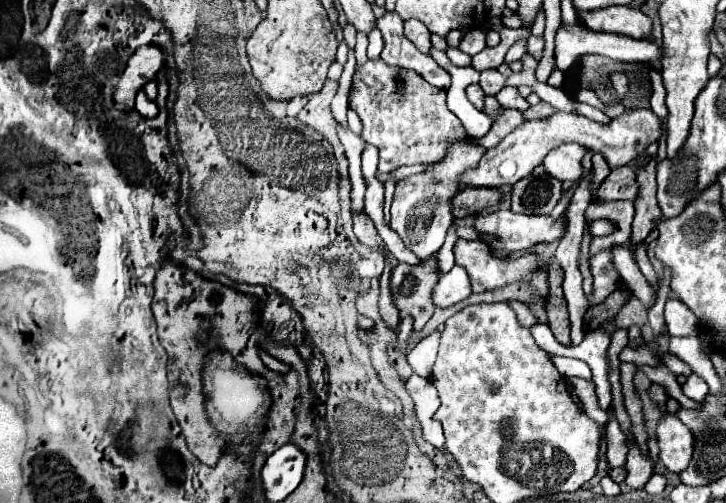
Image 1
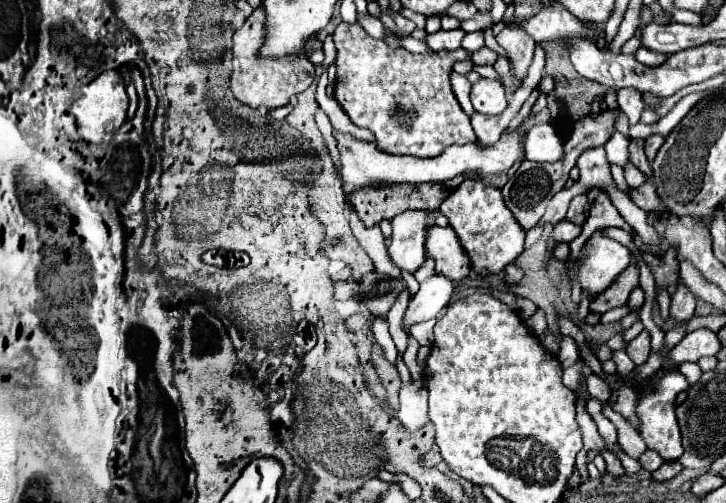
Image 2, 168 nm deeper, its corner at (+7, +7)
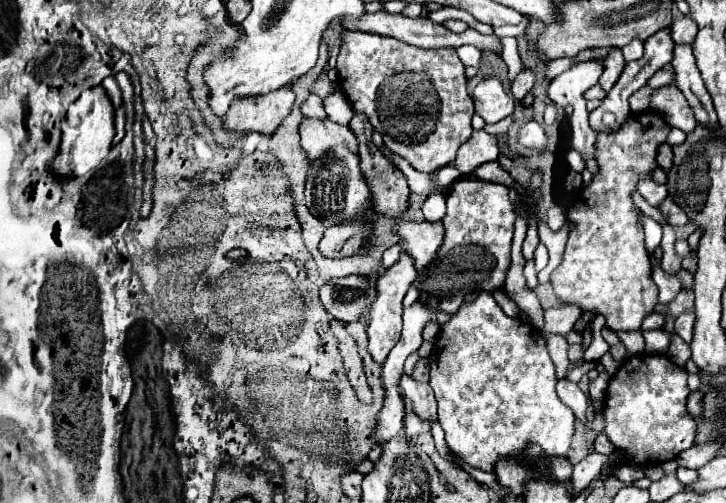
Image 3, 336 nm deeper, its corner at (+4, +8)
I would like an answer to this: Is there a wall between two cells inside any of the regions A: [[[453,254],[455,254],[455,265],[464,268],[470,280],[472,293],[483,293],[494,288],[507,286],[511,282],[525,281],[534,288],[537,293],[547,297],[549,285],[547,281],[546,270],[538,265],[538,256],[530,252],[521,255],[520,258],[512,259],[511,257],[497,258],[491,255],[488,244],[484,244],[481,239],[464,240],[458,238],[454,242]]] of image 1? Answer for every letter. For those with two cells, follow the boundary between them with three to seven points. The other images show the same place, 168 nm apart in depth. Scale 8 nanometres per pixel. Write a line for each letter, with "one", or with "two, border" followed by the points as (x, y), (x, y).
A: one

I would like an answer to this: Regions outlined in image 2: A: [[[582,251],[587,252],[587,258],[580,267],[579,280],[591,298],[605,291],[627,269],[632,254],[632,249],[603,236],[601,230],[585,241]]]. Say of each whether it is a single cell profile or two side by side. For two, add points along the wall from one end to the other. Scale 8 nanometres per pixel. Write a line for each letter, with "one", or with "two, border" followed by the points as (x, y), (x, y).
A: one

